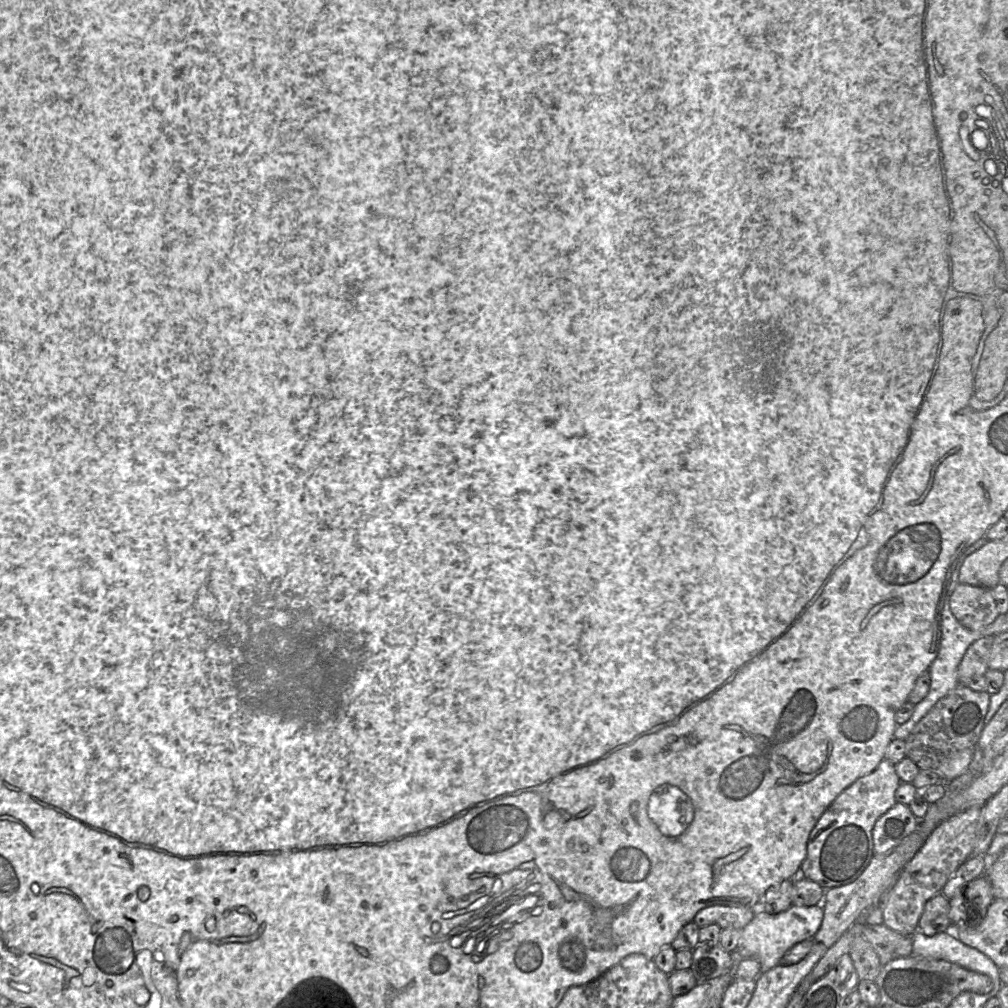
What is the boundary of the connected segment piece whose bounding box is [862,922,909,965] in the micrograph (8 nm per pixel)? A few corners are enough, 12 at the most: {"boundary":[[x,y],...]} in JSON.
{"boundary":[[863,922],[862,936],[884,965],[905,936],[884,923]]}

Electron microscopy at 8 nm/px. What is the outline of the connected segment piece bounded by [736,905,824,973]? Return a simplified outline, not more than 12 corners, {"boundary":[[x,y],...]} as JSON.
{"boundary":[[822,905],[778,914],[757,909],[742,929],[738,956],[761,973],[813,939]]}

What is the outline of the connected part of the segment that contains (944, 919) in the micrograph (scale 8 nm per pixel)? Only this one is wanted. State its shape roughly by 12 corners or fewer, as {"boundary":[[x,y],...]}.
{"boundary":[[939,893],[928,900],[919,921],[927,936],[951,925],[950,901]]}

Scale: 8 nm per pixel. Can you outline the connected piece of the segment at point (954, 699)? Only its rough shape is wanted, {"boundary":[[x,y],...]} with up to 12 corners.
{"boundary":[[959,684],[905,740],[906,757],[938,770],[978,747],[987,691]]}

